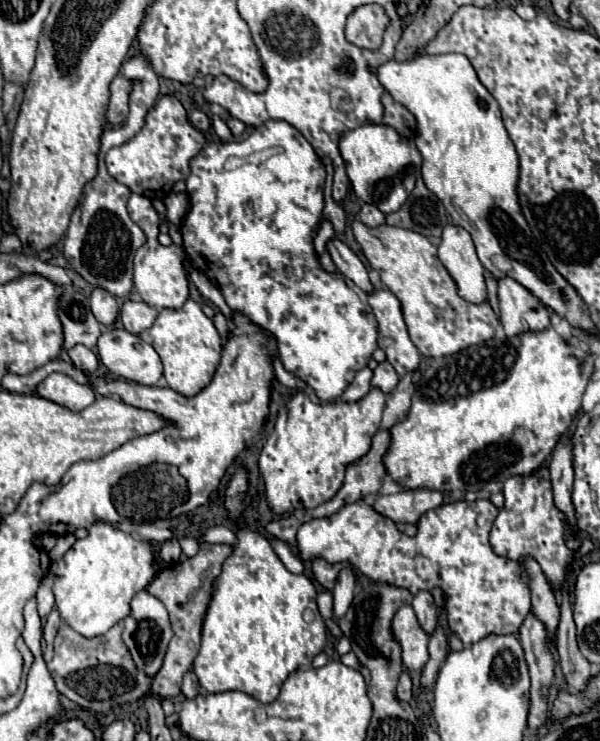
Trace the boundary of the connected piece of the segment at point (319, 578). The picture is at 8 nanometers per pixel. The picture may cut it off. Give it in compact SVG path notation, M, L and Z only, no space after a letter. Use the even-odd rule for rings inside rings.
M315 559L311 571L313 571L315 581L317 581L323 589L333 589L335 579L337 579L337 573L341 571L341 567L345 567L345 565L343 565L343 563L331 565L331 563L327 563L325 559Z

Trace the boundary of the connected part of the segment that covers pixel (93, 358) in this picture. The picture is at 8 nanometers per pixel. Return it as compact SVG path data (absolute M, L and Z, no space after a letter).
M75 345L73 349L67 349L67 355L71 357L71 361L77 369L81 369L85 373L95 373L97 371L97 365L99 365L97 355L91 349L87 349L85 345Z

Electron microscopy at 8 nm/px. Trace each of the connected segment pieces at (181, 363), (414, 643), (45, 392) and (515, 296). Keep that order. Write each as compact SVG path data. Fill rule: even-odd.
M187 299L185 305L177 311L169 309L159 311L153 327L145 329L139 337L147 341L161 357L169 387L187 397L197 395L211 381L221 359L221 349L223 349L221 335L217 333L213 321L203 313L201 305L193 299Z
M403 605L393 619L393 633L403 647L403 665L409 671L421 671L429 659L429 635L421 629L411 605Z
M51 373L37 387L37 395L45 399L53 399L53 403L61 403L71 411L81 411L95 401L95 391L91 385L77 383L65 373Z
M511 277L497 281L501 323L507 337L523 331L541 331L549 325L549 311L529 289Z

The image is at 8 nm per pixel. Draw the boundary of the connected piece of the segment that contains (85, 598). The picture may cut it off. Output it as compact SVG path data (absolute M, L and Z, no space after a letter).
M95 523L89 535L75 541L63 559L53 565L53 595L61 619L87 639L107 633L131 613L129 601L151 583L157 573L153 569L157 559L159 553L149 543L135 541L129 533L117 531L107 523Z

